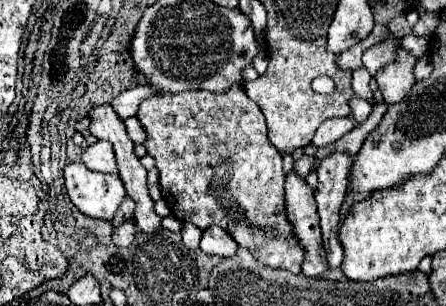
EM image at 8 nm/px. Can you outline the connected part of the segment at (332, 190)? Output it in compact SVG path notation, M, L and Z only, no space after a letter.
M334 153L326 157L318 169L318 189L314 193L318 203L318 215L322 225L322 241L326 249L326 259L330 269L340 267L342 263L342 245L336 237L340 207L348 191L348 173L352 159L344 153Z

